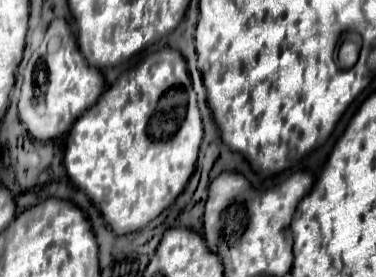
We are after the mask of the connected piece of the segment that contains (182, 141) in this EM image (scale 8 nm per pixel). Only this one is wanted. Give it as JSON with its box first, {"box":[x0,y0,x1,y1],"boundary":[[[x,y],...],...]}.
{"box":[64,48,202,236],"boundary":[[[172,48],[150,54],[134,72],[120,76],[72,126],[64,154],[70,180],[98,206],[106,224],[118,236],[142,230],[168,208],[188,184],[202,142],[202,118],[186,60]]]}

